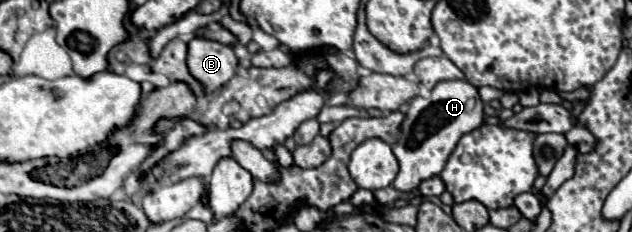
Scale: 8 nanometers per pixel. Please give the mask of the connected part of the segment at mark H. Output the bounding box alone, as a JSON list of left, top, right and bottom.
[391,80,483,192]

